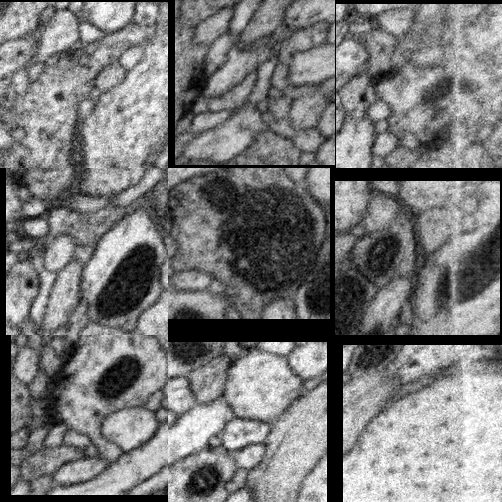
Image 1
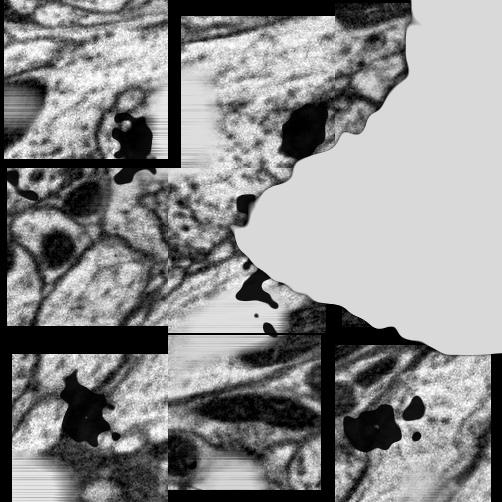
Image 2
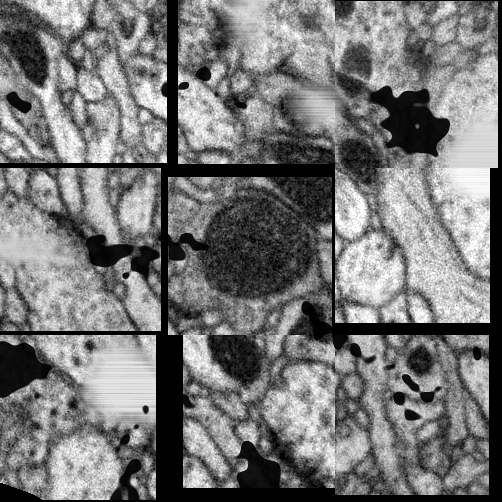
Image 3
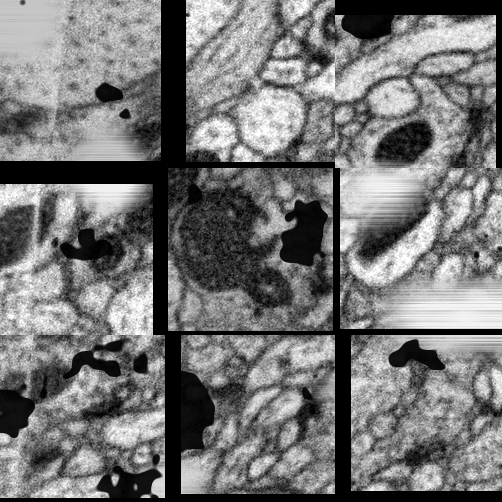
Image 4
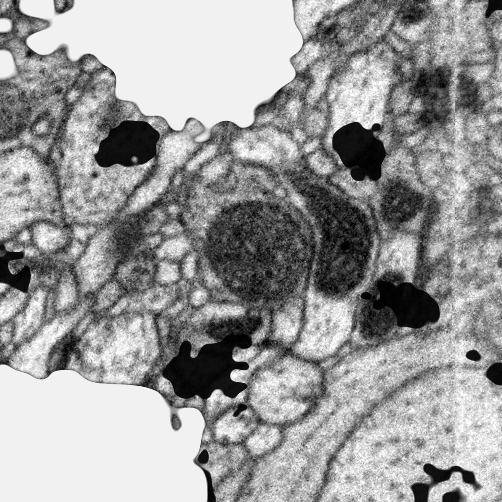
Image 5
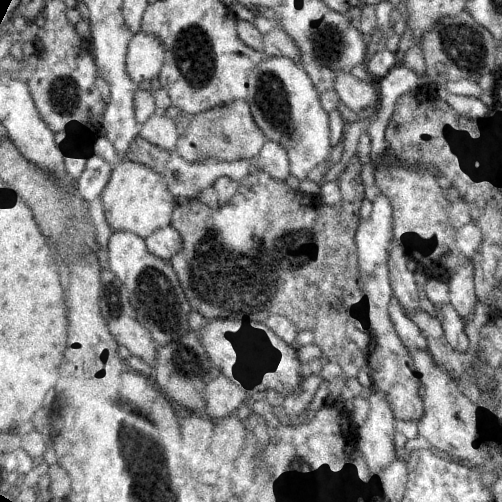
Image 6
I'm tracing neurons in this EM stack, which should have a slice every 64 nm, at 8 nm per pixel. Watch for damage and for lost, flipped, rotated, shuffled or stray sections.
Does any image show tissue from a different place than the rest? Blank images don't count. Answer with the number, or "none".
2

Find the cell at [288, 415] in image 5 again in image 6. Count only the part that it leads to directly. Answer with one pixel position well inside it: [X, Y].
[135, 199]

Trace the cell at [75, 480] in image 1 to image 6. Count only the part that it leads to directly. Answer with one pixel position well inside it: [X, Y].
[134, 3]

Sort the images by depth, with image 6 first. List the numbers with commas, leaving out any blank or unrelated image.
6, 4, 1, 3, 5

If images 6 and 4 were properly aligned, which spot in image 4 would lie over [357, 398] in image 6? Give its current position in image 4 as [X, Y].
[151, 399]

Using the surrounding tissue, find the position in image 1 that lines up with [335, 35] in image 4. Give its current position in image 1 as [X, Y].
[180, 498]

